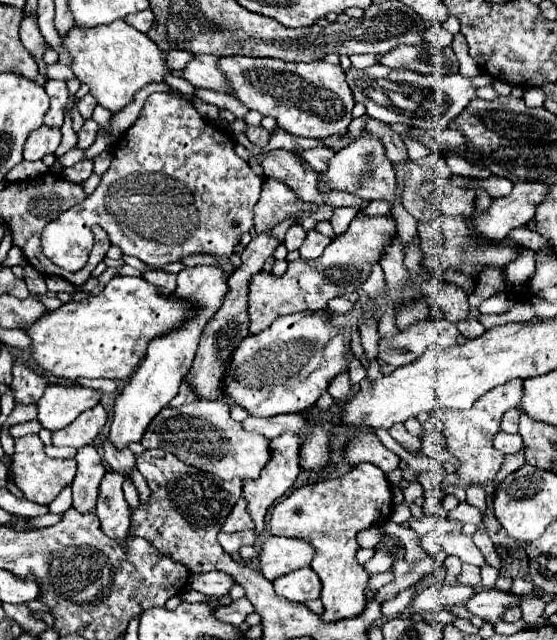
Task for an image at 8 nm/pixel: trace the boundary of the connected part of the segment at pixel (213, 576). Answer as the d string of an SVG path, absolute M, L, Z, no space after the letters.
M209 571L209 573L191 573L189 587L203 595L217 595L223 597L233 587L233 579L221 571Z

